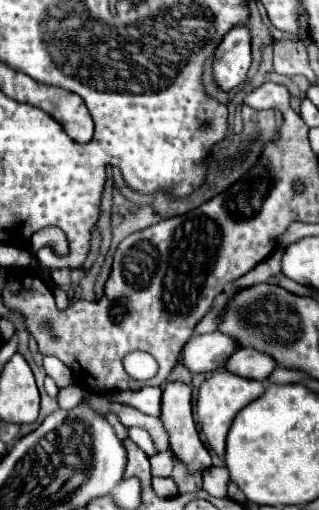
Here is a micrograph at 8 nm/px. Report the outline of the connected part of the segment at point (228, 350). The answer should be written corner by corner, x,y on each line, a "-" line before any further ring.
219,331
207,335
193,335
183,347
181,363
193,373
213,373
221,369
227,363
229,355
233,355
233,351
237,349
237,341

